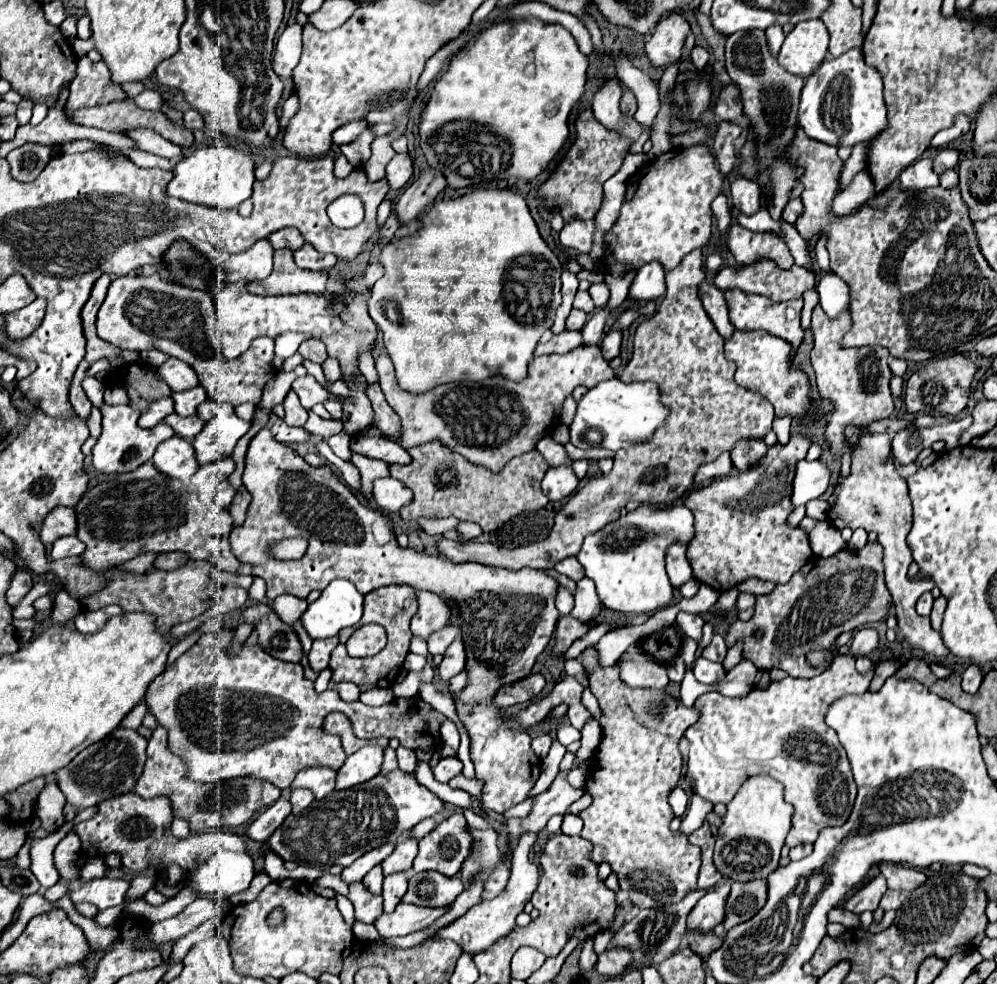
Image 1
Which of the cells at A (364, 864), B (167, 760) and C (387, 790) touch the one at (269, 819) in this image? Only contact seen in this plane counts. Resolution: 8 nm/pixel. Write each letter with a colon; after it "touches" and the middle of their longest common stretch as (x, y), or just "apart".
A: apart
B: touches (263, 810)
C: touches (277, 827)

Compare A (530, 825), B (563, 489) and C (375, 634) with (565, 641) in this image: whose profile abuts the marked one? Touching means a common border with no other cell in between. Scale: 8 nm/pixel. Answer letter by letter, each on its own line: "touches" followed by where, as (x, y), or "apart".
A: apart
B: apart
C: apart

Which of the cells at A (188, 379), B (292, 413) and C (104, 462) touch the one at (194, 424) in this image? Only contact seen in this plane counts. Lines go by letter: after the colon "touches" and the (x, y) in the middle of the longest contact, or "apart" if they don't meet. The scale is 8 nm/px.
A: apart
B: apart
C: touches (169, 426)

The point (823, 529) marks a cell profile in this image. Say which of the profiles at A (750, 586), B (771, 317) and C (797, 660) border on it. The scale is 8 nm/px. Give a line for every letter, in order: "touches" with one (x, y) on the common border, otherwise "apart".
A: apart
B: apart
C: touches (831, 555)

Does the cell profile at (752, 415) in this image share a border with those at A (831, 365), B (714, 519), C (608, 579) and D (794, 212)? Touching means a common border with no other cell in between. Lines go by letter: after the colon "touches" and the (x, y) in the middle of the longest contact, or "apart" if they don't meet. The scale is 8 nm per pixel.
A: apart
B: touches (687, 493)
C: touches (595, 532)
D: apart

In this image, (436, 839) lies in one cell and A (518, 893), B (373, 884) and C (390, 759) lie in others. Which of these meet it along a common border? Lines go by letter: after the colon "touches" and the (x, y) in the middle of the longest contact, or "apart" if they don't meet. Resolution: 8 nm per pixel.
A: apart
B: apart
C: apart

